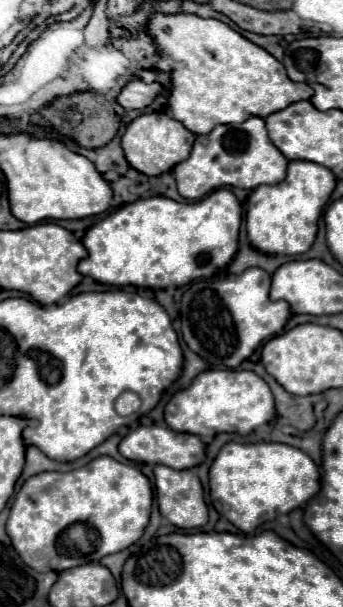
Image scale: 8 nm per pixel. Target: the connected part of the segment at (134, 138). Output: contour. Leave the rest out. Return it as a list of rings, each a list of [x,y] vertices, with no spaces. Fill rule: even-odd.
[[[151,112],[151,114],[141,114],[135,120],[131,120],[131,124],[127,126],[123,138],[121,138],[121,148],[125,152],[127,162],[147,174],[147,176],[159,176],[169,172],[175,164],[183,162],[195,142],[195,134],[189,132],[183,124],[179,124],[179,120],[171,118],[165,112]]]

